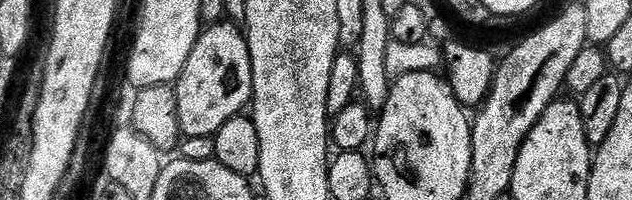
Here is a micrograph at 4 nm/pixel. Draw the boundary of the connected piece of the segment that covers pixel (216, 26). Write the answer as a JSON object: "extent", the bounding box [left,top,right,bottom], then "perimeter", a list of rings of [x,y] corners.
{"extent":[173,20,254,138],"perimeter":[[[229,20],[207,25],[199,34],[192,56],[188,56],[188,64],[184,64],[184,72],[180,72],[173,88],[182,138],[213,138],[224,124],[228,124],[228,120],[243,113],[254,96],[252,60],[243,27]]]}

